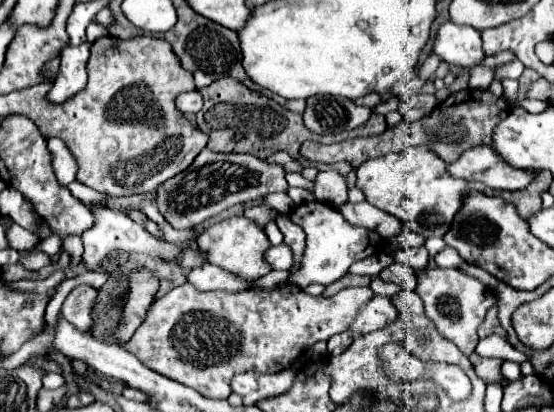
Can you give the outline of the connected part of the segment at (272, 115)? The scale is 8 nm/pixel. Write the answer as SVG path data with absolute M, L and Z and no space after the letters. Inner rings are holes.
M222 77L222 79L210 83L208 87L202 87L200 93L204 97L204 107L196 115L196 125L202 133L206 133L210 137L208 147L212 151L218 151L218 153L252 153L260 159L266 159L268 155L272 155L276 151L288 151L292 159L296 159L304 167L308 167L310 161L300 155L300 145L308 139L312 139L316 143L338 143L338 141L352 139L352 137L380 135L386 129L386 119L382 115L372 113L370 119L362 127L356 127L354 131L344 131L340 135L310 133L302 123L302 115L296 115L296 113L280 107L276 101L266 99L264 95L250 91L248 87L244 87L242 83L238 83L232 77ZM236 129L246 133L246 139L240 143L232 141L232 133Z

